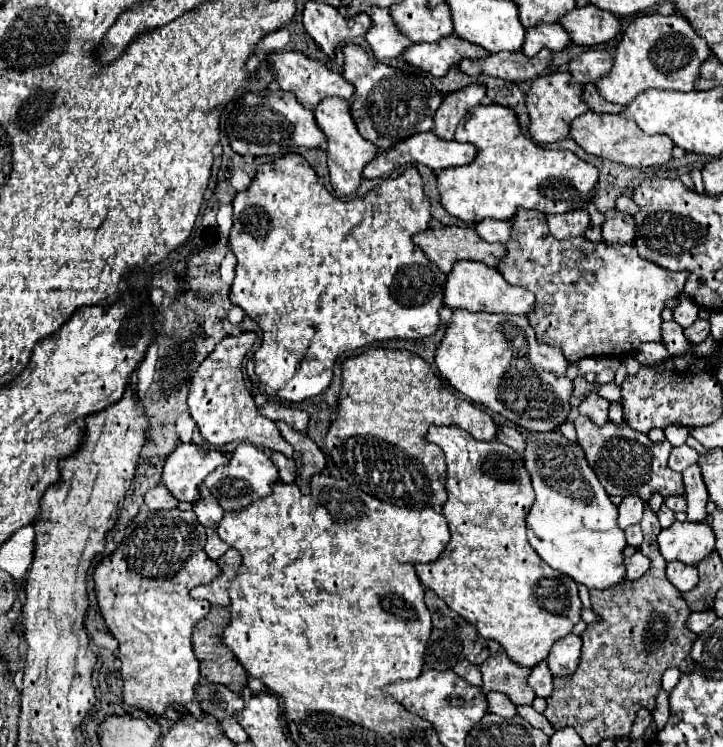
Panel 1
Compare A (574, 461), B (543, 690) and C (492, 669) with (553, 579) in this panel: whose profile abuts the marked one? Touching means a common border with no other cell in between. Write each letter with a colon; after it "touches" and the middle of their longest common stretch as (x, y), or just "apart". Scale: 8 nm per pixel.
A: touches (526, 528)
B: touches (538, 664)
C: touches (514, 661)

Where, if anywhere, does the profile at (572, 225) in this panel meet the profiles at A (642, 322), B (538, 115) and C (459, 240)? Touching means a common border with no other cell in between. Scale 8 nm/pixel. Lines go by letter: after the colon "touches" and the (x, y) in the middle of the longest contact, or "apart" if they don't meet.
A: touches (556, 237)
B: apart
C: apart

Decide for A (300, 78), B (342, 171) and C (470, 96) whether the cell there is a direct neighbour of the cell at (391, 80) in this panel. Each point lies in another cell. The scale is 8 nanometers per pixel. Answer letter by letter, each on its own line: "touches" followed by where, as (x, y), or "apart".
A: touches (349, 83)
B: touches (359, 130)
C: touches (436, 111)

